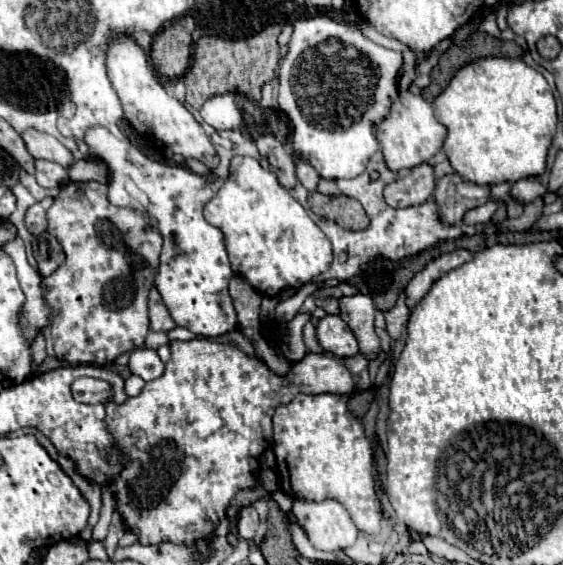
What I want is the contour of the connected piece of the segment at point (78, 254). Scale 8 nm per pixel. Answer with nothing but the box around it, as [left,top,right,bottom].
[42,181,162,365]

